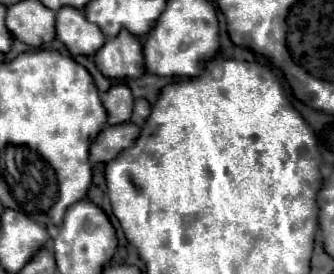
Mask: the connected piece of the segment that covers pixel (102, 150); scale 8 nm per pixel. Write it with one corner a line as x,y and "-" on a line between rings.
124,122
120,126
106,126
98,138
94,140
94,144
90,146
90,158
94,164
98,162
110,162
112,158
116,158
122,150
130,148
136,138
140,136
140,128
132,122

